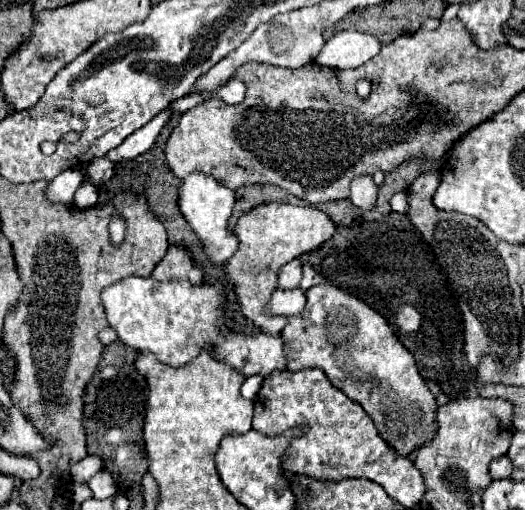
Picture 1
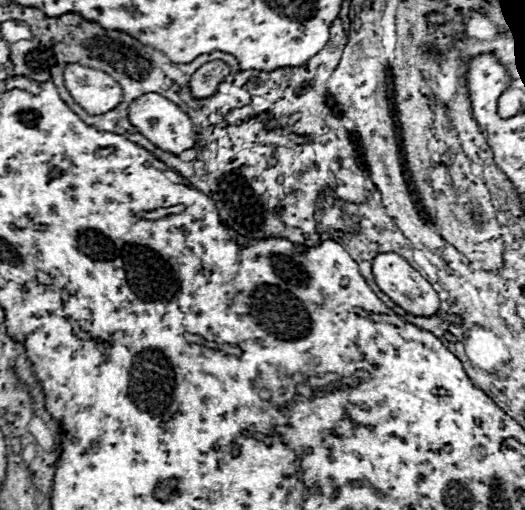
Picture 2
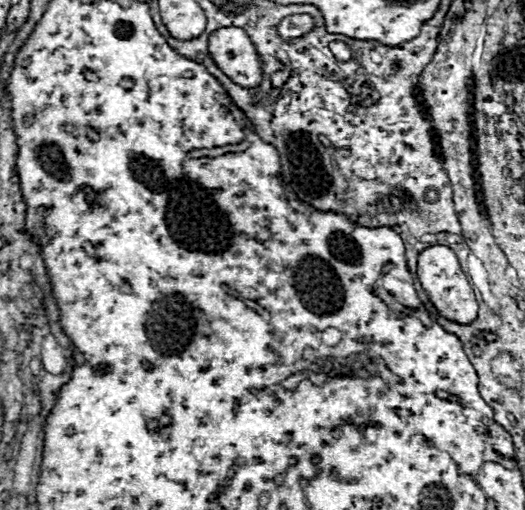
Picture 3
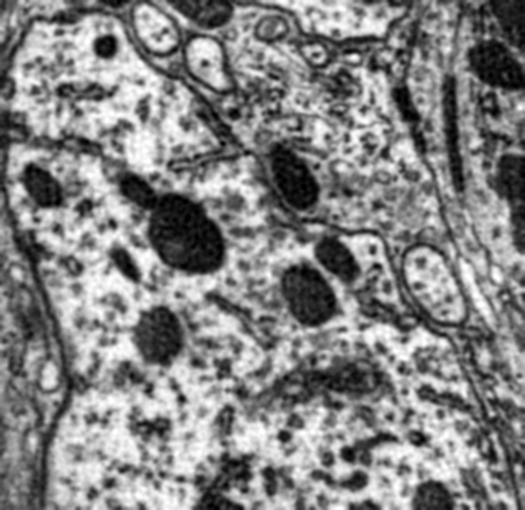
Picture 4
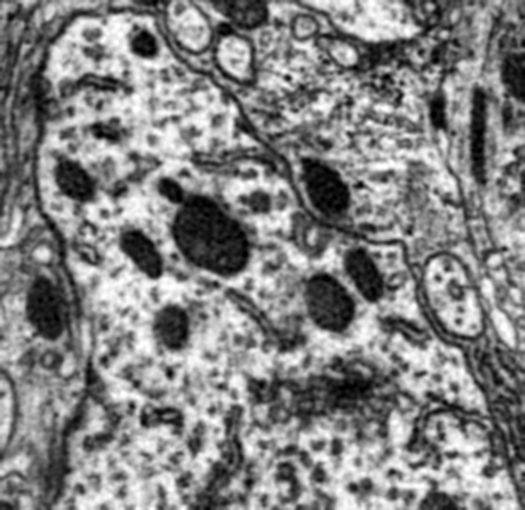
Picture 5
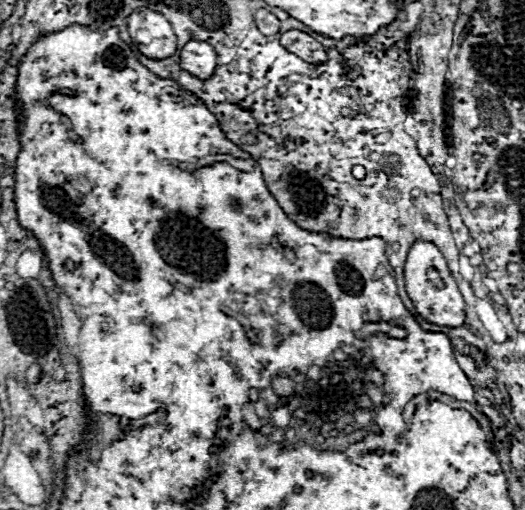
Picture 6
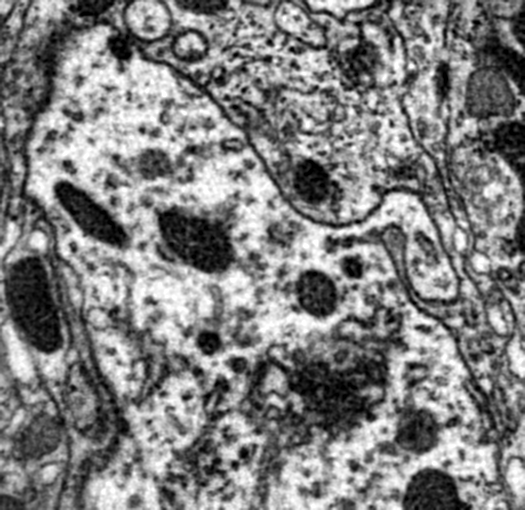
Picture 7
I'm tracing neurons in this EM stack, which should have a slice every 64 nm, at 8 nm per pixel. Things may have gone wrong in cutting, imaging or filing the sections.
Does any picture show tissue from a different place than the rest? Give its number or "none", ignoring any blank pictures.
1

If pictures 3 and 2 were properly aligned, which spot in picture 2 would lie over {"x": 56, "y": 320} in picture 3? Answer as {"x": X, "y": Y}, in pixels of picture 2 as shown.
{"x": 50, "y": 405}

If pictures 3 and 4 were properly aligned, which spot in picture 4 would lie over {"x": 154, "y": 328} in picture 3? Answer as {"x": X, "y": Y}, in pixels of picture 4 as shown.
{"x": 144, "y": 340}

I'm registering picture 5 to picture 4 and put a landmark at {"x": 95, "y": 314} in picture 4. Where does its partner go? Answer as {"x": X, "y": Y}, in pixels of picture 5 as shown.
{"x": 113, "y": 304}

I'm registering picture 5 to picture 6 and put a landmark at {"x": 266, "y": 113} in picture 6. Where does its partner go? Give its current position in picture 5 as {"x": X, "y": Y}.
{"x": 296, "y": 114}

